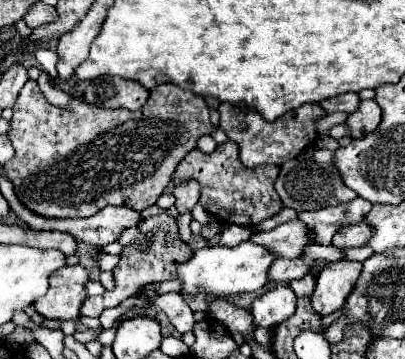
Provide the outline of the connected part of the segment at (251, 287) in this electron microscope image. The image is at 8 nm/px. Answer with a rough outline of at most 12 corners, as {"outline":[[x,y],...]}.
{"outline":[[243,241],[203,247],[177,267],[181,293],[265,287],[273,255]]}

